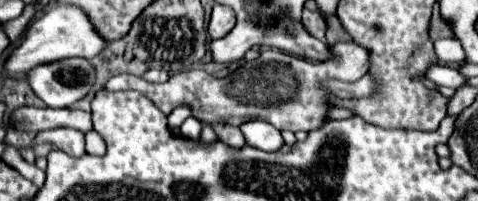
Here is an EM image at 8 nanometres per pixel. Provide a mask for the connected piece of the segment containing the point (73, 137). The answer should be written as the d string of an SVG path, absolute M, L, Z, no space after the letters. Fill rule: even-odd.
M58 127L58 129L50 129L41 131L34 138L31 147L42 144L45 141L54 143L60 151L72 155L72 157L81 157L85 151L85 135L80 133L78 129L66 129L66 127ZM72 147L76 147L76 153L72 153Z

